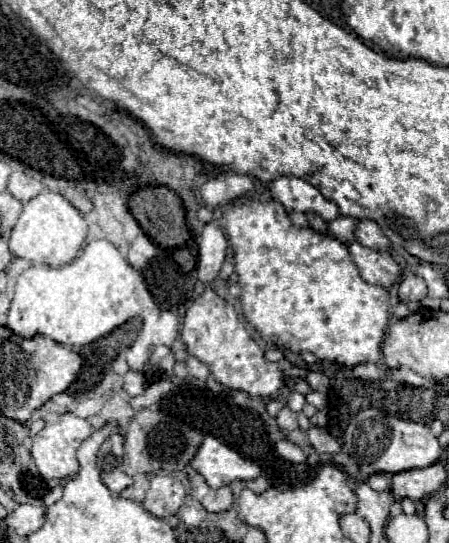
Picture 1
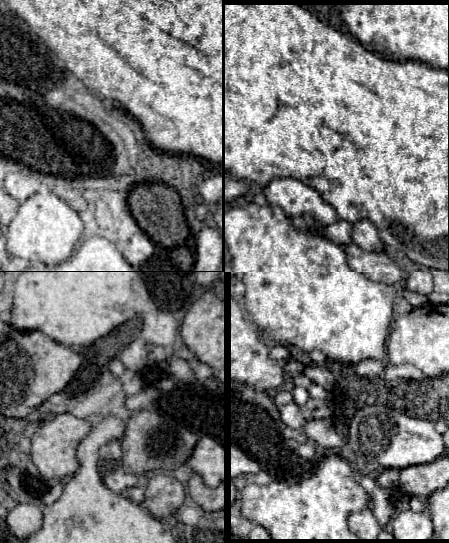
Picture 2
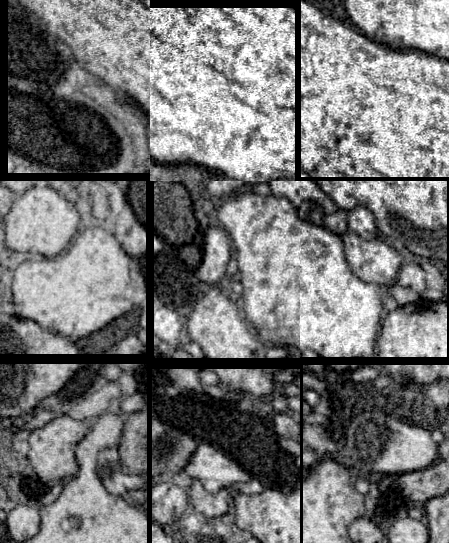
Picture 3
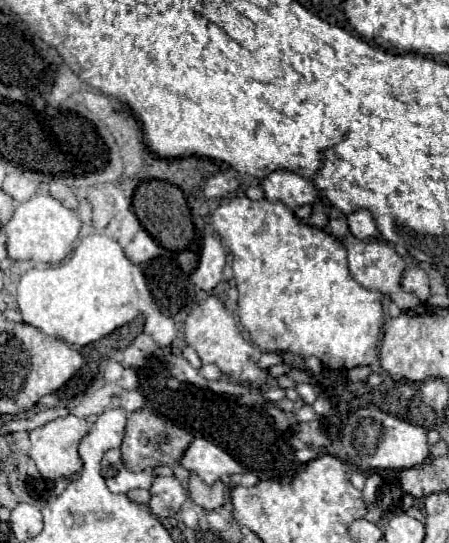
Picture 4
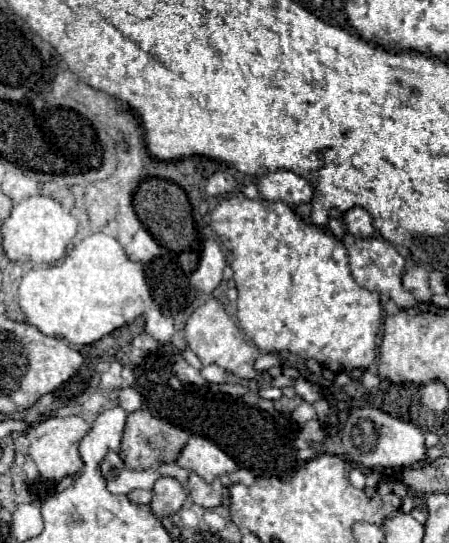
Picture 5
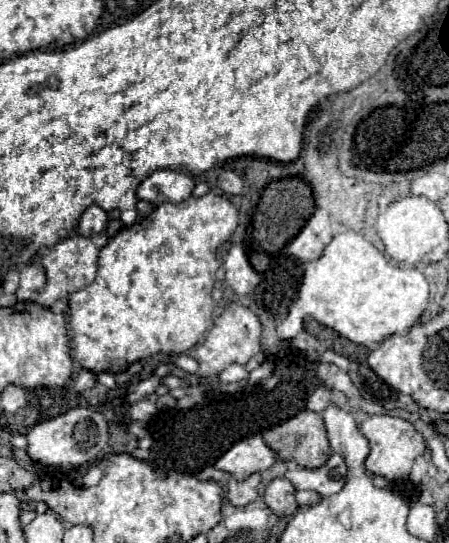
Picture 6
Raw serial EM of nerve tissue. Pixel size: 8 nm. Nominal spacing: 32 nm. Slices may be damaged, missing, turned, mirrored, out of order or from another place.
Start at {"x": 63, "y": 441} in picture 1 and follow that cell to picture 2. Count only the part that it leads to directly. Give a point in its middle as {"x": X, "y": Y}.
{"x": 54, "y": 450}

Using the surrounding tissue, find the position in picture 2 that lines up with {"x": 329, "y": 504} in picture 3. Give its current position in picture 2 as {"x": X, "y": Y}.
{"x": 332, "y": 497}

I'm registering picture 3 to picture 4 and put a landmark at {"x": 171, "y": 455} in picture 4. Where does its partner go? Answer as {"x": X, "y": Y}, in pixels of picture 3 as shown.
{"x": 172, "y": 462}

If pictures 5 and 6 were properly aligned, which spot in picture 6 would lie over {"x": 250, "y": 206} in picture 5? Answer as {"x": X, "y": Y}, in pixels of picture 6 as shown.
{"x": 198, "y": 206}

